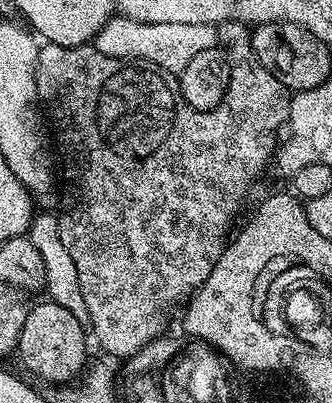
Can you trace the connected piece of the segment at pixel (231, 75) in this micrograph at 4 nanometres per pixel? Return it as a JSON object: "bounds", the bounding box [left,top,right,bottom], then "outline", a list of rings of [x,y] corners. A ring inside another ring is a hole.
{"bounds":[36,22,289,358],"outline":[[[229,22],[219,29],[218,36],[226,45],[228,54],[228,88],[224,92],[222,102],[205,112],[194,110],[194,106],[190,106],[186,98],[182,98],[177,77],[171,72],[165,72],[158,64],[141,62],[139,59],[121,59],[116,54],[107,56],[88,44],[58,46],[44,42],[39,45],[40,53],[36,59],[36,99],[39,107],[46,110],[47,119],[48,116],[52,119],[56,144],[60,147],[61,158],[64,159],[64,176],[68,179],[68,185],[64,188],[64,209],[58,212],[58,231],[62,246],[66,246],[76,267],[82,298],[88,311],[86,320],[90,325],[91,335],[92,332],[96,335],[101,353],[115,358],[135,357],[143,353],[145,346],[159,341],[160,331],[164,328],[164,311],[179,300],[187,301],[204,285],[210,270],[216,265],[216,257],[222,248],[220,239],[236,212],[236,203],[244,196],[243,188],[263,170],[267,160],[269,163],[278,147],[276,131],[279,128],[281,131],[288,118],[289,89],[285,88],[282,82],[278,82],[278,78],[274,78],[274,74],[270,74],[270,70],[266,70],[266,66],[258,63],[252,55],[249,25],[244,22]]]}

